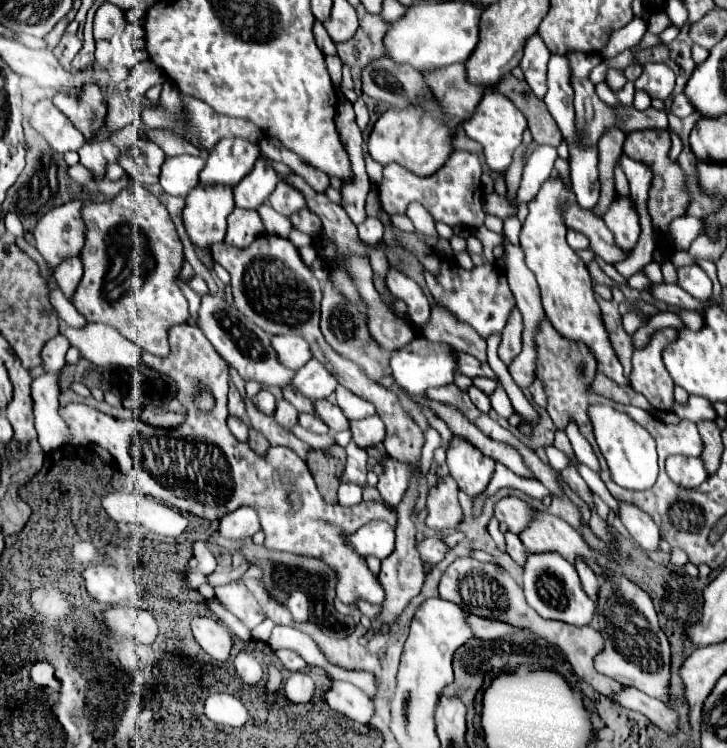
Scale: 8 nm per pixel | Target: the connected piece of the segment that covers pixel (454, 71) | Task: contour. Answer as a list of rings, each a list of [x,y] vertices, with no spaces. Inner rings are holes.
[[[451,64],[445,66],[443,70],[433,70],[433,74],[425,74],[425,80],[429,88],[435,94],[437,104],[429,104],[427,108],[431,110],[417,110],[417,108],[391,108],[387,110],[373,126],[373,132],[369,136],[369,154],[373,160],[379,164],[389,164],[397,162],[411,170],[413,174],[433,174],[439,170],[439,166],[451,156],[451,134],[455,126],[463,120],[467,120],[475,106],[477,100],[483,96],[483,88],[473,86],[465,80],[465,66],[463,64]]]

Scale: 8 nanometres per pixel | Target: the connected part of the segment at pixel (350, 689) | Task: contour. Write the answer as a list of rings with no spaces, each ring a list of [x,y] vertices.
[[[331,680],[332,686],[325,692],[325,700],[331,710],[341,712],[361,724],[367,724],[373,714],[371,698],[350,683]]]

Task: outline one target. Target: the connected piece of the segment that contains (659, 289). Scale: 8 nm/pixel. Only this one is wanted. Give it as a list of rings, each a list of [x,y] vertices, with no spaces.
[[[653,282],[649,286],[649,294],[655,298],[655,300],[661,300],[669,306],[681,306],[685,310],[701,310],[705,306],[711,306],[711,302],[699,302],[695,298],[691,298],[685,290],[681,290],[677,284],[667,284],[667,282]]]

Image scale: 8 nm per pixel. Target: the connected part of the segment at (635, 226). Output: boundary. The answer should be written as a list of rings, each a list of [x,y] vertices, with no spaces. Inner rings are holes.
[[[619,196],[607,214],[603,216],[609,230],[615,234],[615,242],[625,250],[631,250],[639,238],[639,216],[635,212],[635,204],[629,196]]]

